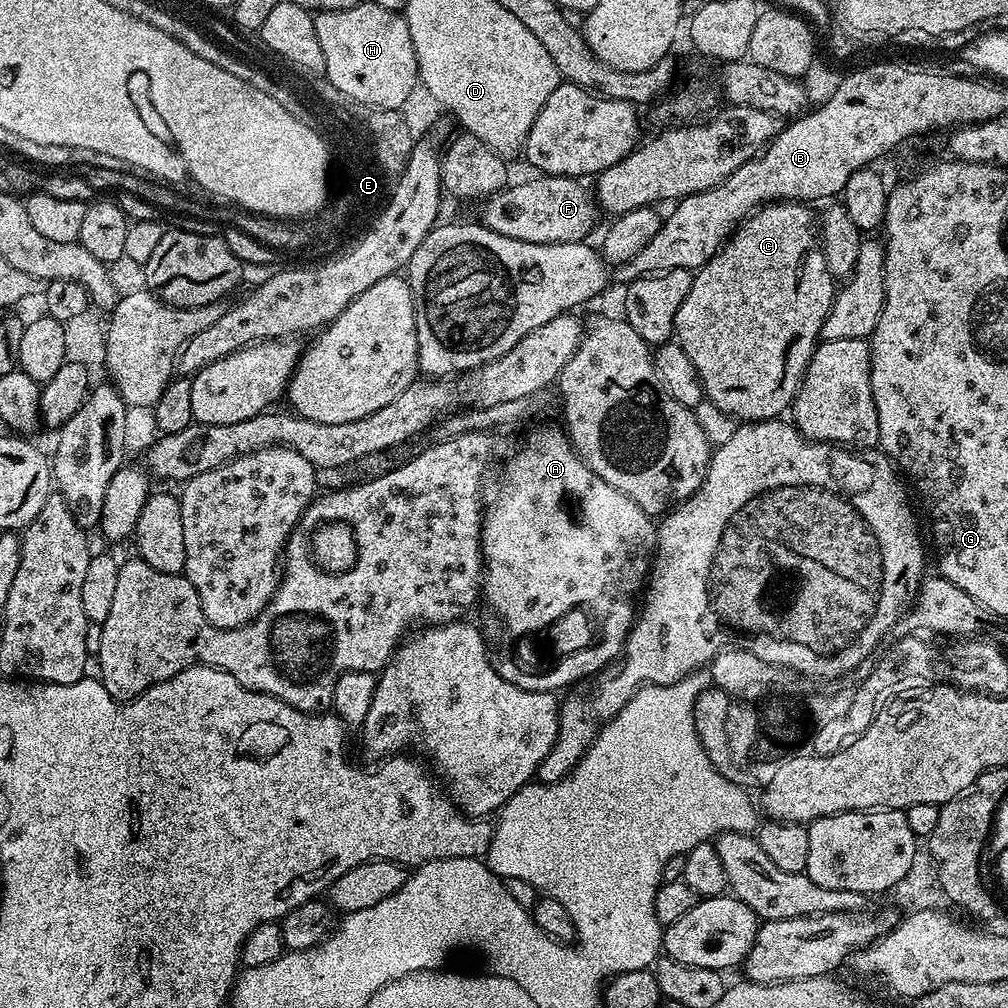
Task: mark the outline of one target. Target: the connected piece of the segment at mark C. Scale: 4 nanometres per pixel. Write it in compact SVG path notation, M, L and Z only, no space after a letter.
M773 202L765 204L763 208L752 213L739 228L733 231L729 241L712 256L708 263L701 266L693 275L690 294L678 306L676 315L675 339L686 350L686 358L694 362L694 370L698 370L698 378L704 386L705 397L716 404L718 410L728 417L733 417L740 422L755 422L757 420L775 420L781 415L780 412L789 407L796 399L796 391L800 388L800 380L808 368L810 358L816 352L816 345L820 340L820 331L824 325L826 314L830 310L834 299L833 276L828 273L826 258L820 252L818 228L814 223L814 212L804 202Z

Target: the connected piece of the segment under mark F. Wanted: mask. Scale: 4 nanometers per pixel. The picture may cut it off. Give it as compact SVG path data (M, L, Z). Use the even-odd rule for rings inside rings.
M536 174L533 177L525 184L513 183L512 193L501 190L483 201L484 227L515 240L535 244L574 242L579 245L587 241L598 213L595 191L575 176Z

